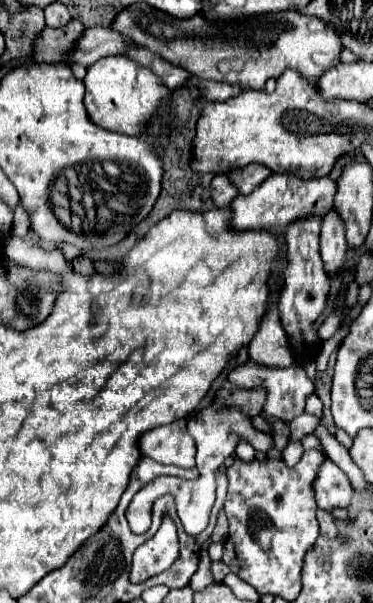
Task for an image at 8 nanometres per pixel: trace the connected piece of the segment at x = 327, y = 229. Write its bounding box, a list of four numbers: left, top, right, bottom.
[321,208,347,274]

